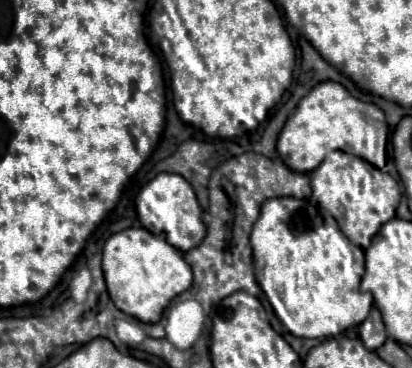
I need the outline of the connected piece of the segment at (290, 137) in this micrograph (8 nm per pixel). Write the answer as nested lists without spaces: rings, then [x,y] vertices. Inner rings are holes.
[[[324,81],[312,87],[310,93],[300,99],[296,111],[288,117],[278,137],[278,155],[298,173],[316,169],[322,163],[322,157],[336,149],[354,153],[380,169],[386,163],[387,141],[388,125],[382,109],[378,109],[374,103],[354,99],[340,83]],[[372,135],[378,135],[376,142],[372,142]]]

